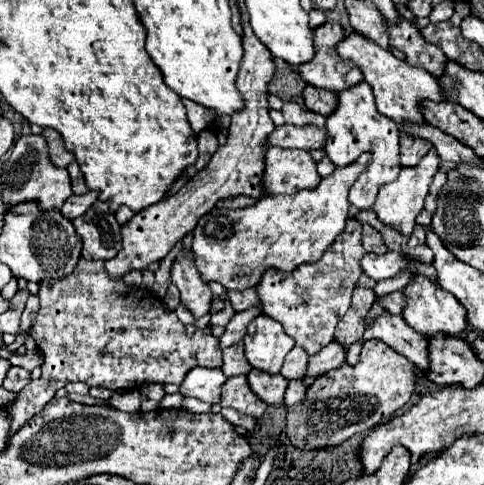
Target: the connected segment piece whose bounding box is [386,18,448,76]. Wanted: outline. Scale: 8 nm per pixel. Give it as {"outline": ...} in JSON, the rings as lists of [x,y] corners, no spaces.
{"outline":[[[400,18],[400,24],[386,22],[386,28],[388,28],[388,36],[390,36],[390,48],[404,52],[408,64],[420,66],[434,76],[442,74],[448,58],[444,56],[444,52],[438,46],[424,44],[422,34],[418,32],[418,28],[414,28],[412,22],[408,22],[406,18]]]}

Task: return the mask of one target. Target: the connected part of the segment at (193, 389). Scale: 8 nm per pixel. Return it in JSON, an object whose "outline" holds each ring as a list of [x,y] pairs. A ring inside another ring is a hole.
{"outline":[[[194,368],[180,384],[182,396],[192,396],[208,404],[220,402],[220,386],[226,382],[224,372],[210,368]]]}

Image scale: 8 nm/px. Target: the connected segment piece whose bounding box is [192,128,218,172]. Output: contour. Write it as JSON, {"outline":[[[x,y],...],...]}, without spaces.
{"outline":[[[204,128],[202,132],[198,132],[198,152],[200,152],[200,156],[198,156],[196,164],[192,166],[192,172],[202,170],[202,168],[208,164],[208,160],[212,158],[212,154],[214,154],[216,150],[218,150],[216,132],[214,132],[214,130],[208,130],[208,128]]]}

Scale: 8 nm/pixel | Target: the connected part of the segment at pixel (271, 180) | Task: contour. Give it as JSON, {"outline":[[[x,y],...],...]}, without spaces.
{"outline":[[[270,146],[266,150],[266,194],[296,194],[304,188],[316,188],[320,176],[316,172],[316,162],[306,150],[284,150]]]}

